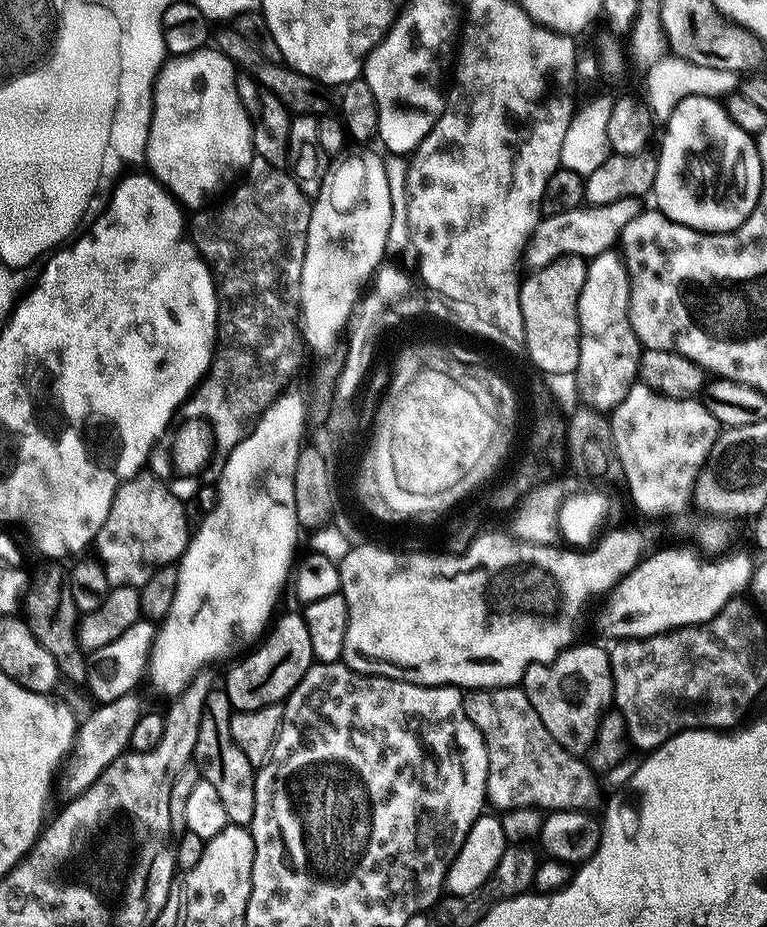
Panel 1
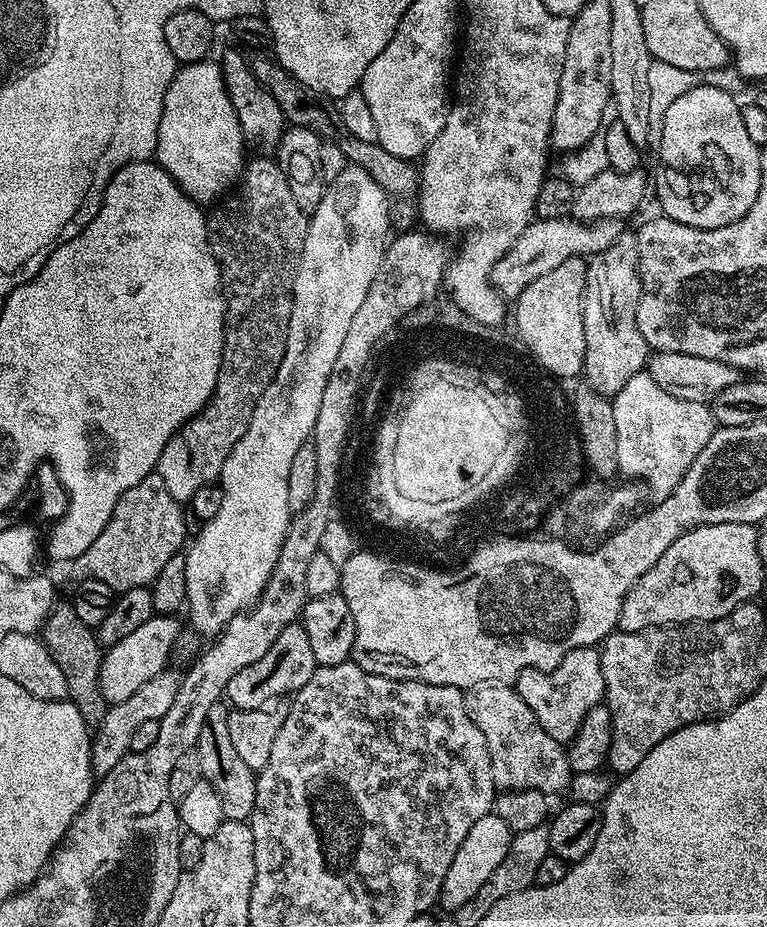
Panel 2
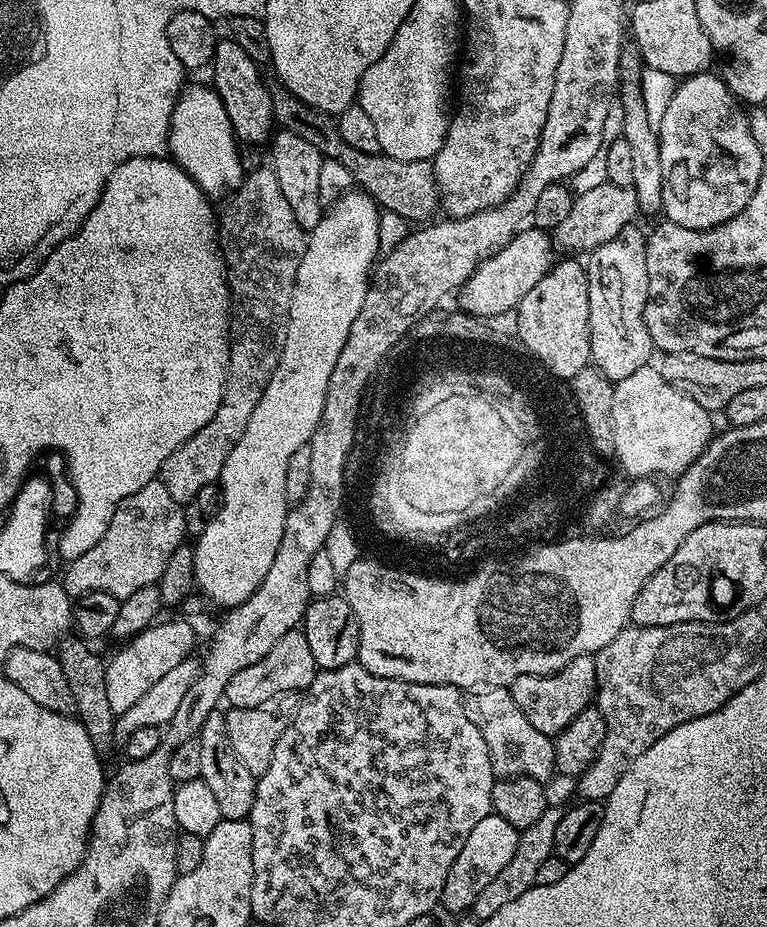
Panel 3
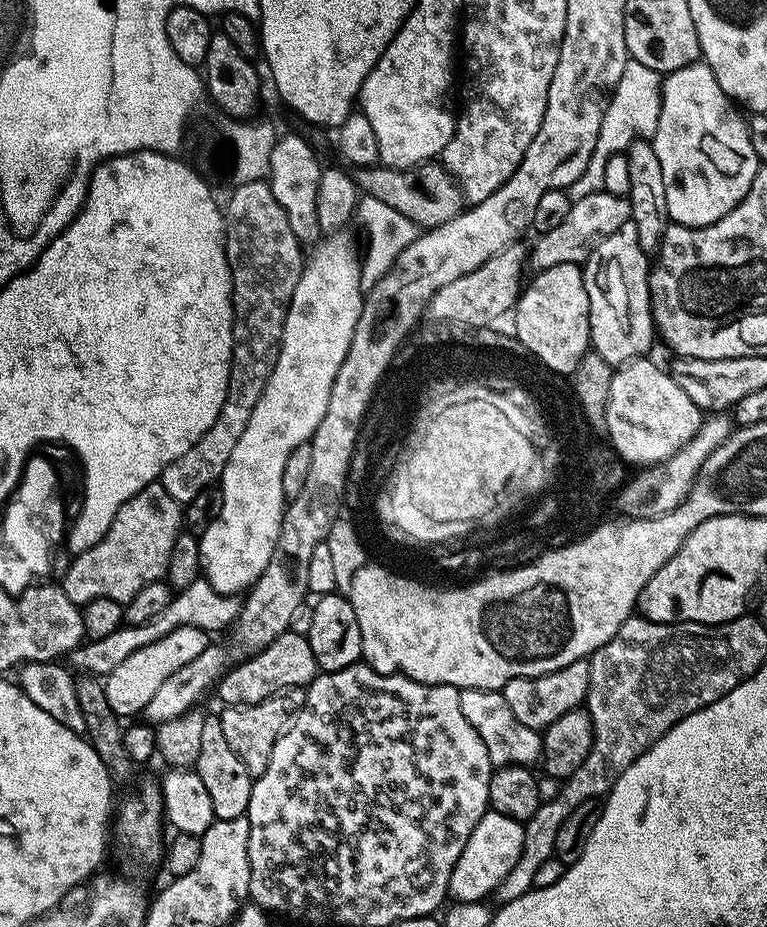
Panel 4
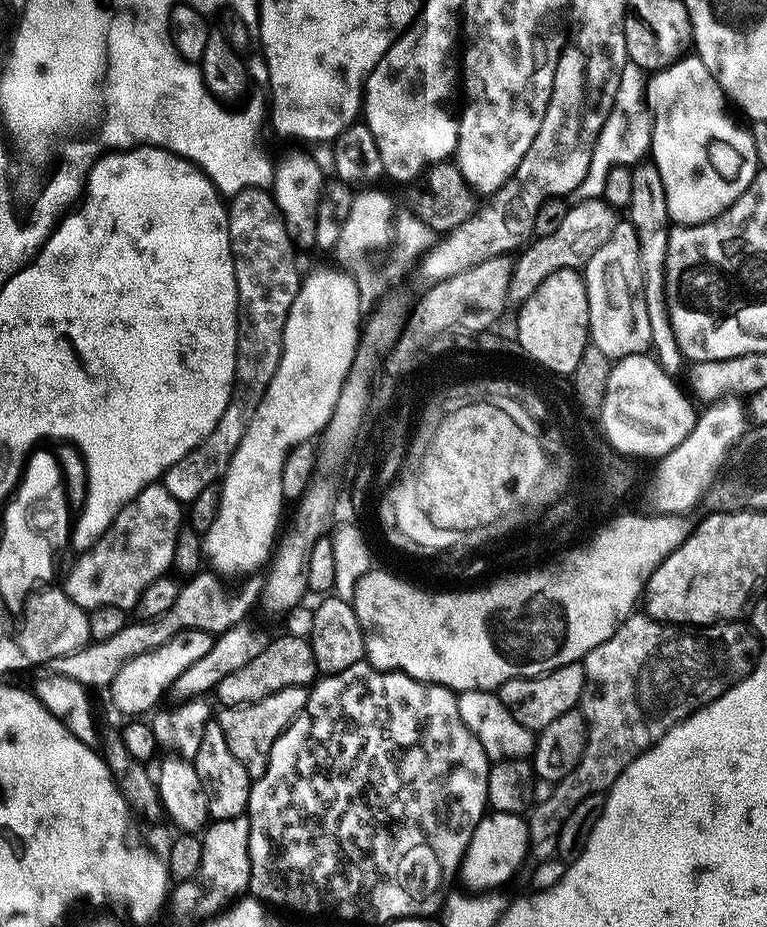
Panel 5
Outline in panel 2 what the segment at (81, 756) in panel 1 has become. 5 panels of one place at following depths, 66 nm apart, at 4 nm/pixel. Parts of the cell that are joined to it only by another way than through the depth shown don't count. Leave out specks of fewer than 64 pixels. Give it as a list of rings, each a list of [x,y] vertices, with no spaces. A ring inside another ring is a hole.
[[[165,670],[150,678],[150,682],[142,685],[135,694],[130,694],[126,702],[118,702],[109,707],[106,718],[102,718],[102,722],[95,725],[92,736],[92,770],[97,777],[114,770],[114,766],[118,766],[118,762],[122,762],[122,758],[128,755],[130,738],[138,731],[138,726],[162,719],[166,710],[170,710],[174,703],[174,694],[178,694],[179,685],[180,676],[172,673],[172,670]]]

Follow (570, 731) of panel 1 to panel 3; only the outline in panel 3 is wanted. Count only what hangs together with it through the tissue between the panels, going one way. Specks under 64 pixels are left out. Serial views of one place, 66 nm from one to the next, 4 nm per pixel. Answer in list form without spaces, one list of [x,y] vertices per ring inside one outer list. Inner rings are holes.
[[[579,656],[571,660],[566,666],[562,666],[557,672],[552,672],[548,676],[539,676],[538,674],[522,674],[514,678],[510,685],[510,691],[514,702],[518,702],[518,710],[530,718],[530,723],[542,730],[542,734],[555,738],[559,732],[566,730],[582,710],[586,710],[596,698],[596,662],[592,656]]]

